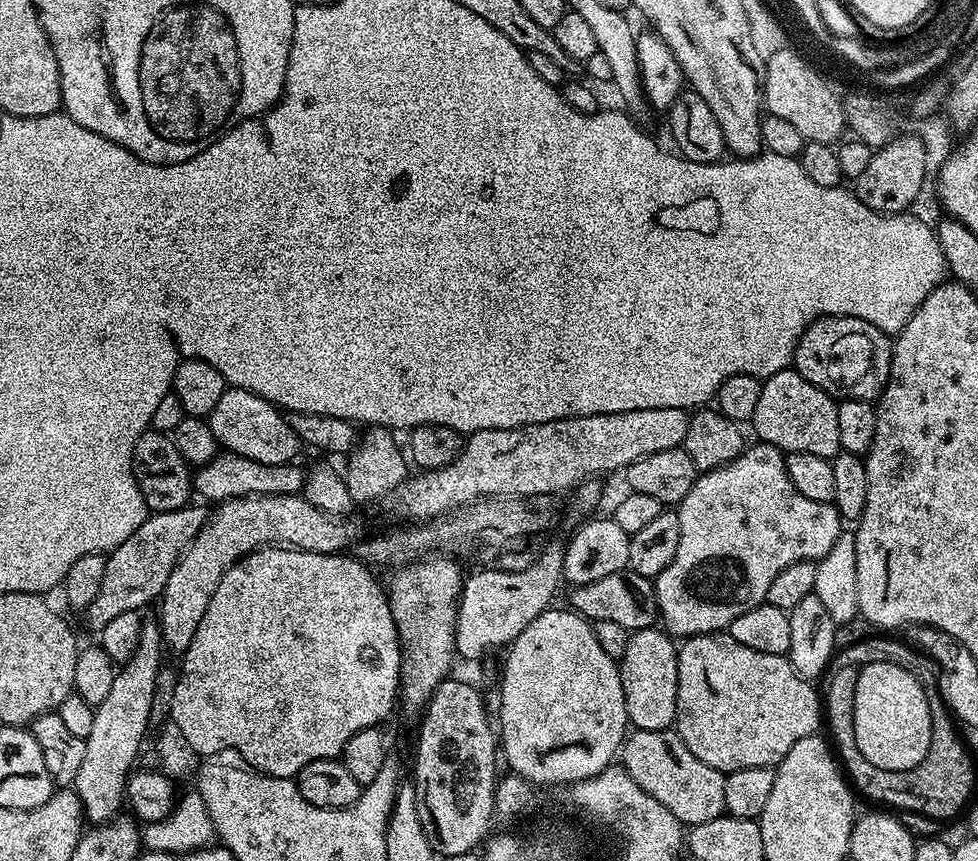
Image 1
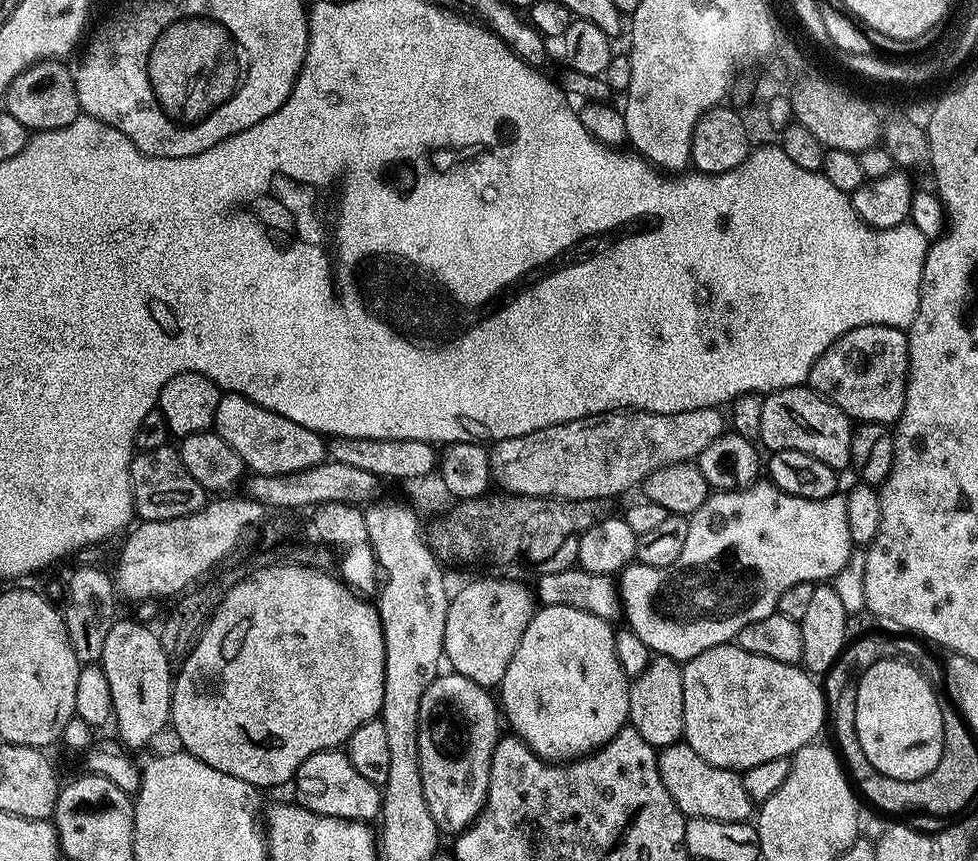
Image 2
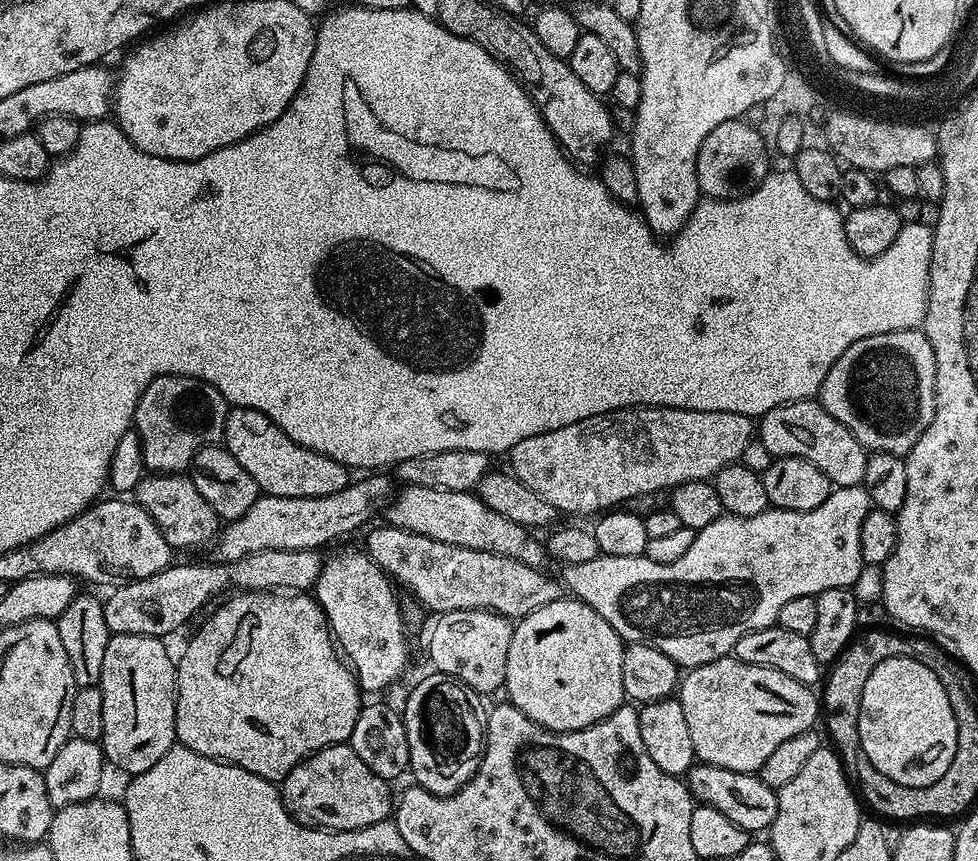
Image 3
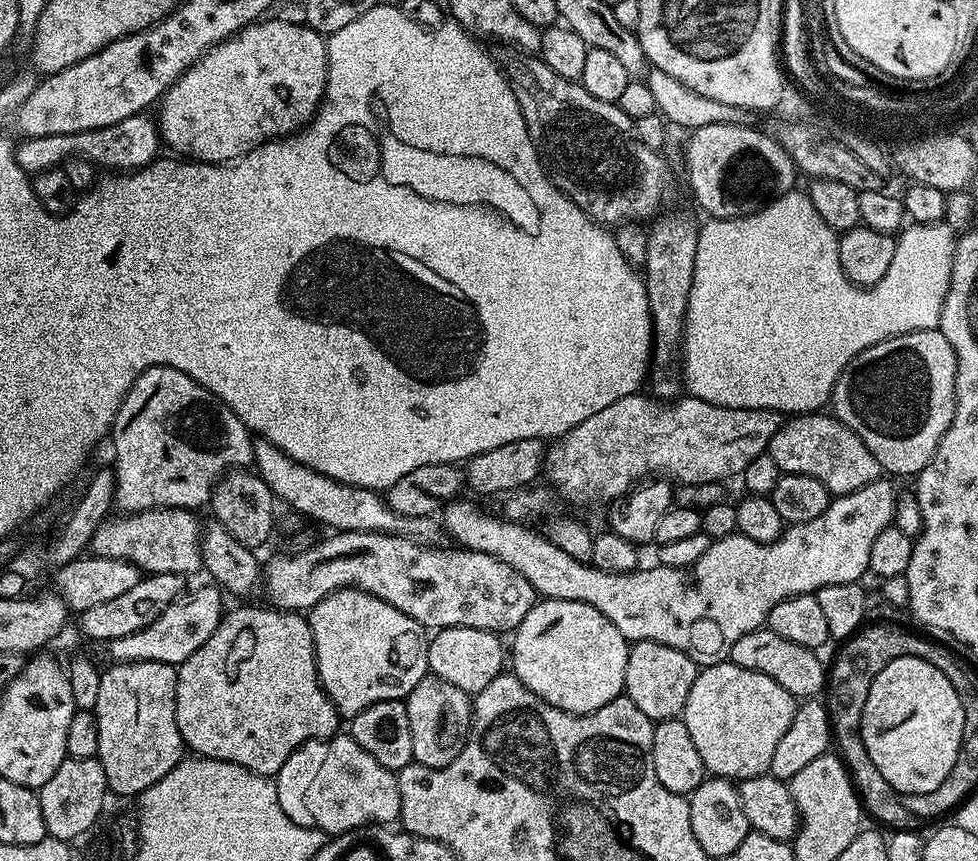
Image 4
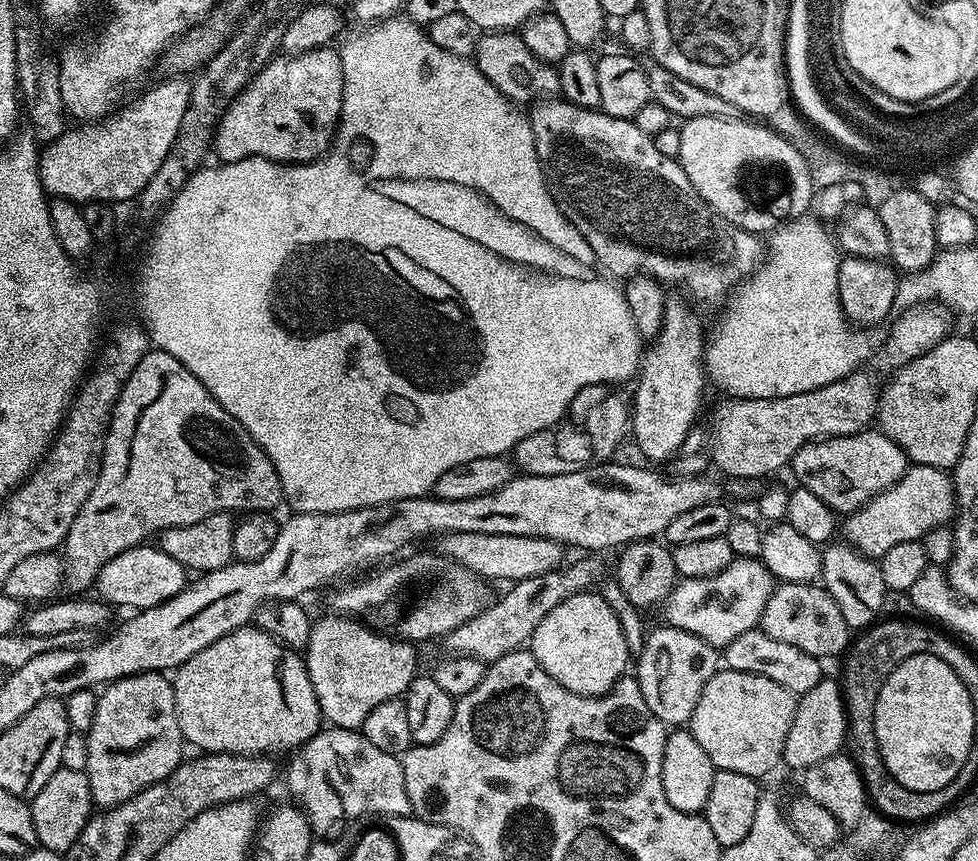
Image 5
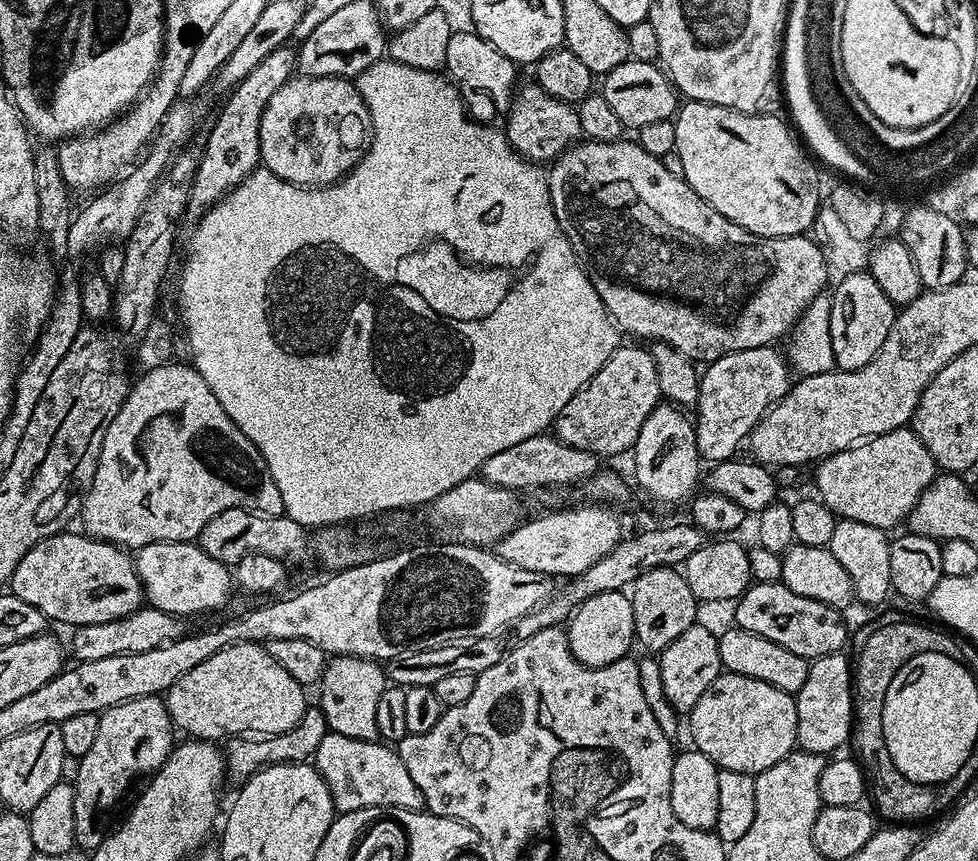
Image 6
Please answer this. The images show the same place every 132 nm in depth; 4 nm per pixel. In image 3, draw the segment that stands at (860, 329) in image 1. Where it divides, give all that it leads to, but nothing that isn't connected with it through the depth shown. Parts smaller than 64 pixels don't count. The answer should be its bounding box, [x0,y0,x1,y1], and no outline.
[818,328,936,457]

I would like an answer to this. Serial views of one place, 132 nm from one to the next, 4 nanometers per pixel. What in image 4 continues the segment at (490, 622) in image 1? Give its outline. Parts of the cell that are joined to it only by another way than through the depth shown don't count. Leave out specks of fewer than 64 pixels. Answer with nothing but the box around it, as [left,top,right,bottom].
[428,626,506,694]

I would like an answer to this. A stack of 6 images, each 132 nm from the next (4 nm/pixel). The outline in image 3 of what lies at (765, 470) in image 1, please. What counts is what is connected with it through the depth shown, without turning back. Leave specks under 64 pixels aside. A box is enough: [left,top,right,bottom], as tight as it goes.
[562,484,872,669]

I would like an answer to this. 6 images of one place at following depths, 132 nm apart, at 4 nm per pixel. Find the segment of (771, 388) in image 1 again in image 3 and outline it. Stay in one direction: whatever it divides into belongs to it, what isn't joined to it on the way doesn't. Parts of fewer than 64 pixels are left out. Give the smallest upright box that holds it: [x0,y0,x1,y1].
[758,399,869,487]

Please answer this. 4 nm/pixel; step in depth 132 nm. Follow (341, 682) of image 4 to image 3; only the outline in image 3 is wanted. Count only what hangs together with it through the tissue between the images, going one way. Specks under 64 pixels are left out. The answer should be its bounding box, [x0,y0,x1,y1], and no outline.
[314,548,408,693]

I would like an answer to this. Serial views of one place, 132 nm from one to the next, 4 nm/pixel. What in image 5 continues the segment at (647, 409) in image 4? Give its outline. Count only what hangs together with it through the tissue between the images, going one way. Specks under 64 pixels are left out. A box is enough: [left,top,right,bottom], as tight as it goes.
[710,370,878,478]

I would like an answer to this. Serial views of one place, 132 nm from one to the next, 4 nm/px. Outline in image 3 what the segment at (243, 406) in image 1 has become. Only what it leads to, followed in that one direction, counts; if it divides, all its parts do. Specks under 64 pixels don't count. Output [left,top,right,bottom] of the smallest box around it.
[223,407,350,498]

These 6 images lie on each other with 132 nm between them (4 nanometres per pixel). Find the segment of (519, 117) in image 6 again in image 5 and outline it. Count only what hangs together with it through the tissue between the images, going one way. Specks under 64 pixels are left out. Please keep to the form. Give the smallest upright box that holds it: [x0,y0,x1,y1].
[474,31,560,106]

